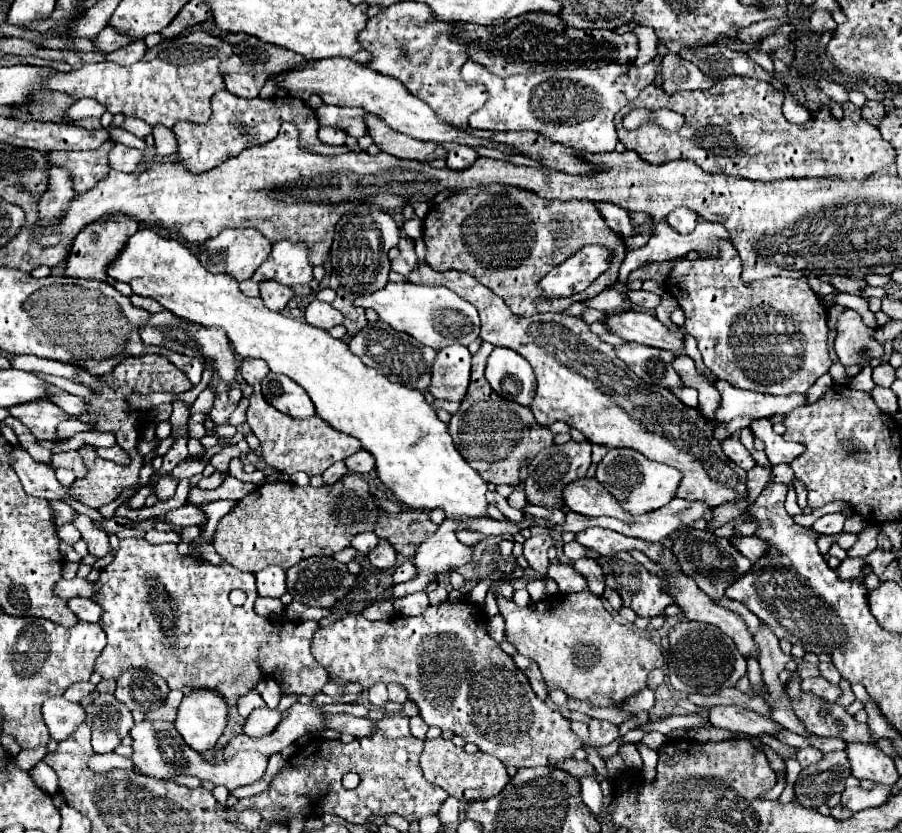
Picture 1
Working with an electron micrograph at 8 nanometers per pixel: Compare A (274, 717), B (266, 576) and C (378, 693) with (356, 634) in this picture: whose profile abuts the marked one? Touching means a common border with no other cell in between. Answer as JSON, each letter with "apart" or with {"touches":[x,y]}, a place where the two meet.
{"A":"apart","B":"apart","C":{"touches":[375,683]}}

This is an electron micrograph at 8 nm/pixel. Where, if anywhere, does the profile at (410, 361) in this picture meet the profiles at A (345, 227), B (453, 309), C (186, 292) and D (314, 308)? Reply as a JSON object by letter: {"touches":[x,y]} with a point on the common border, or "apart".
{"A":{"touches":[358,330]},"B":{"touches":[408,335]},"C":{"touches":[379,371]},"D":"apart"}

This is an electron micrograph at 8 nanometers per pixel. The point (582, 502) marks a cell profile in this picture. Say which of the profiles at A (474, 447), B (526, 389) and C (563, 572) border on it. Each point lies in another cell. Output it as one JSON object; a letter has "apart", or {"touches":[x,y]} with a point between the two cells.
{"A":"apart","B":"apart","C":"apart"}

